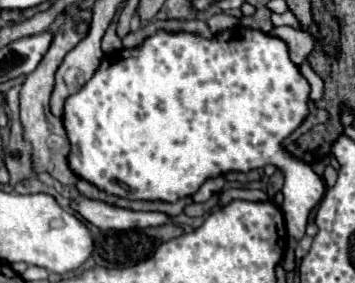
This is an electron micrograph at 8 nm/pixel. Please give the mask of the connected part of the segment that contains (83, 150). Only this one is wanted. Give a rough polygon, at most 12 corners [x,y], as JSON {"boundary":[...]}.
{"boundary":[[234,26],[104,54],[70,170],[176,202],[276,164],[288,234],[324,182],[282,148],[310,84]]}

